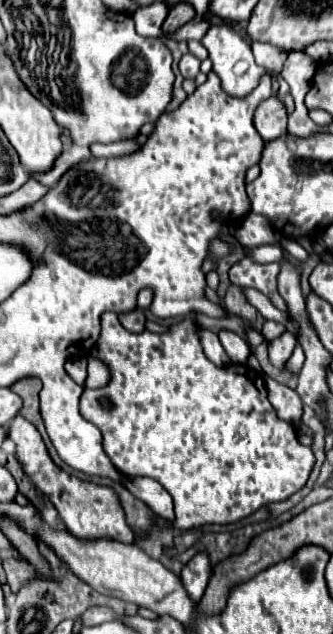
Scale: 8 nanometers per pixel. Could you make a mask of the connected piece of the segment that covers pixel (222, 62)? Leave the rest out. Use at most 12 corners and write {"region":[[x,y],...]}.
{"region":[[212,25],[202,45],[232,97],[258,87],[262,69],[228,25]]}

